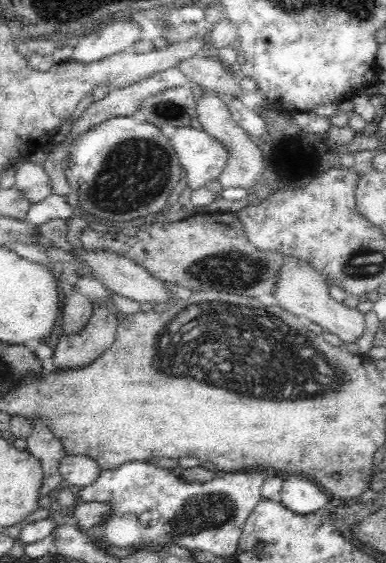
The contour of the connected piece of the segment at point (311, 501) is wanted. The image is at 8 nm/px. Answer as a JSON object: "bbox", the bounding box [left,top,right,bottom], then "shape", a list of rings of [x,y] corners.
{"bbox":[280,475,326,516],"shape":[[[302,475],[288,476],[280,489],[281,504],[302,516],[324,508],[326,495],[311,478]]]}

